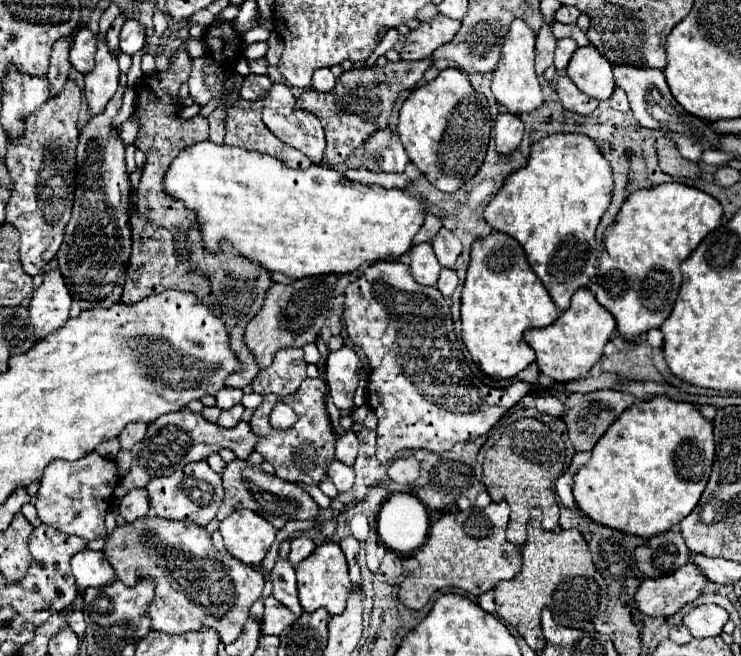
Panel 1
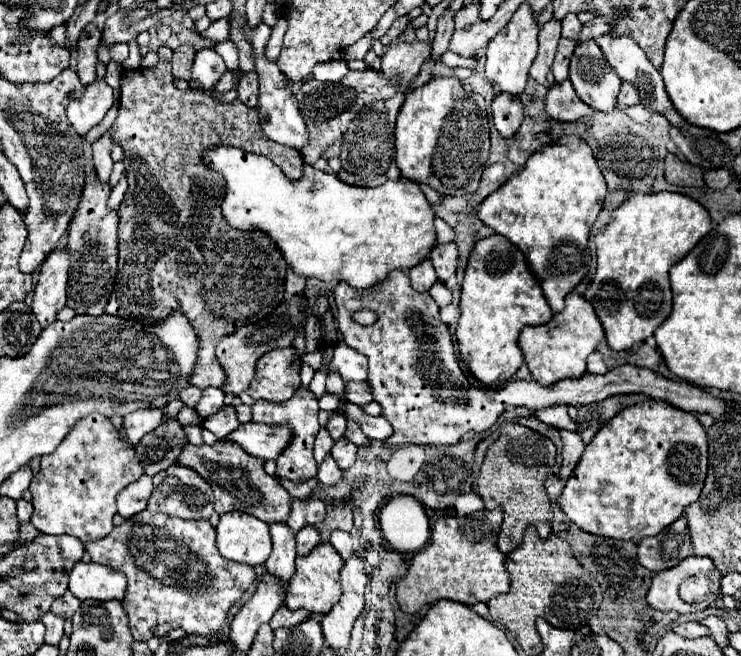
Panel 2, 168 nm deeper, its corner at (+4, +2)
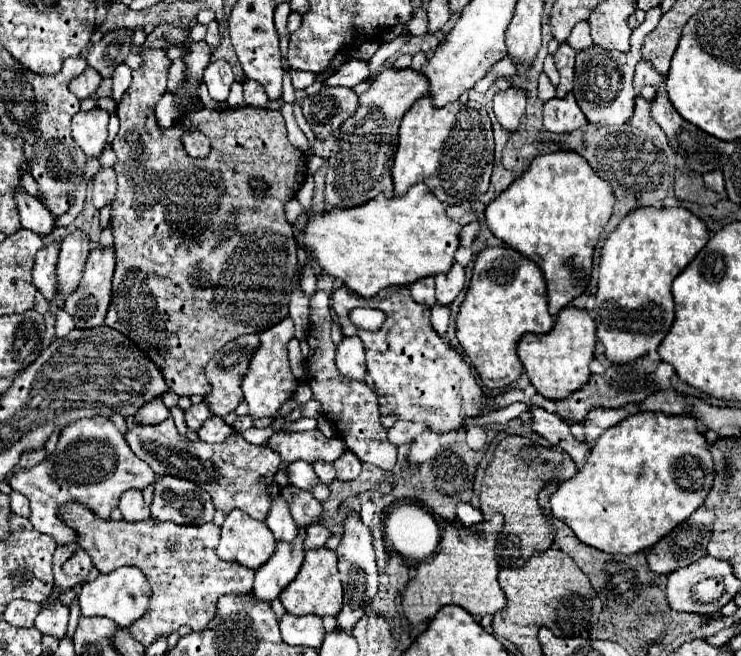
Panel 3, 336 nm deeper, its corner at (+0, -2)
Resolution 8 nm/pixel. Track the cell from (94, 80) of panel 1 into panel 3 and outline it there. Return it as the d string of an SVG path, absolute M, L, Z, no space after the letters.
M93 108L89 112L77 112L71 122L71 136L75 144L89 158L99 158L107 142L109 112Z

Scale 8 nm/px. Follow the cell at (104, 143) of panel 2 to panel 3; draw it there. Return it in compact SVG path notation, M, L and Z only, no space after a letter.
M113 168L99 170L99 174L93 182L93 206L97 210L101 210L103 206L111 204L111 200L115 198L115 188L117 188L117 180L115 180Z

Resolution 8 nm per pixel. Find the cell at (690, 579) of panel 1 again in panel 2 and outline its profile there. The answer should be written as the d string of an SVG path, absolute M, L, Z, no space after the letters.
M689 556L685 558L681 564L665 570L665 572L657 572L651 580L649 592L647 592L647 604L653 610L663 610L663 612L677 612L677 614L687 614L687 612L699 612L707 606L713 604L713 600L705 600L699 604L687 604L679 598L677 590L681 586L681 582L693 574L711 574L713 582L715 582L715 596L719 592L719 580L721 574L717 572L717 568L713 566L713 562L709 558L697 558L697 556Z

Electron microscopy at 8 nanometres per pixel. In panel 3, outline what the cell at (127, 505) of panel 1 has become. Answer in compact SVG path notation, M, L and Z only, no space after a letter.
M127 490L119 500L119 510L123 512L123 520L127 520L127 522L147 520L151 516L151 510L145 504L139 490Z

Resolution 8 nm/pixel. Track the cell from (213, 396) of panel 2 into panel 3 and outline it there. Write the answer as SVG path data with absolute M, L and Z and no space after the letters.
M201 402L201 404L191 406L189 410L185 410L185 424L187 424L187 428L197 430L197 428L201 428L201 424L203 424L209 416L213 416L213 414L209 412L209 408L205 408L205 402Z

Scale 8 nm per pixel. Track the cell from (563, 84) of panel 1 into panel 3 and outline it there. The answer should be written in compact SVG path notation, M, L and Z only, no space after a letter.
M569 92L565 98L553 98L543 104L543 126L549 132L573 132L587 124L583 112L577 108L573 94Z

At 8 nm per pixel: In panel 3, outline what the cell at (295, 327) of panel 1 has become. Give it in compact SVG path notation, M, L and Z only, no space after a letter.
M249 334L249 336L239 336L237 340L225 344L225 348L221 352L217 352L209 364L205 366L205 376L211 384L211 392L205 394L205 402L209 406L209 410L215 414L215 416L227 416L229 412L233 412L237 408L237 404L243 400L243 392L241 392L241 380L247 372L247 366L249 366L249 360L253 358L253 352L257 350L257 334Z

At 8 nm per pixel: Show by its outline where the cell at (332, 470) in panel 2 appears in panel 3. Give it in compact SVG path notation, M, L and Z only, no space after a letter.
M315 462L313 464L313 468L315 468L315 474L319 476L319 480L323 482L323 484L331 484L333 480L335 480L335 468L333 468L333 464L329 464L329 462Z

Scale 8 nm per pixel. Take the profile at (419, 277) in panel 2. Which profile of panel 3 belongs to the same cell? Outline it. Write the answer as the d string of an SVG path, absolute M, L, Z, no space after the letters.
M429 276L425 280L417 280L415 284L409 284L409 290L411 290L411 298L417 304L431 308L437 302L435 300L435 278L433 276Z

